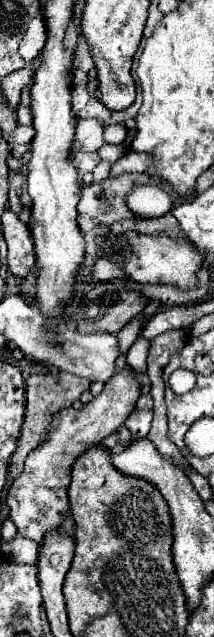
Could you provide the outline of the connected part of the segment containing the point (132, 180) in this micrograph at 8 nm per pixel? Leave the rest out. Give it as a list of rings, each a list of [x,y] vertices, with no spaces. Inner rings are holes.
[[[120,174],[106,178],[102,182],[92,182],[82,190],[82,198],[78,202],[80,214],[88,214],[90,218],[96,218],[100,224],[114,224],[118,220],[126,218],[136,218],[136,214],[128,208],[126,198],[132,190],[140,186],[158,186],[166,190],[172,198],[178,196],[176,188],[166,182],[160,176],[150,176],[150,174]]]

